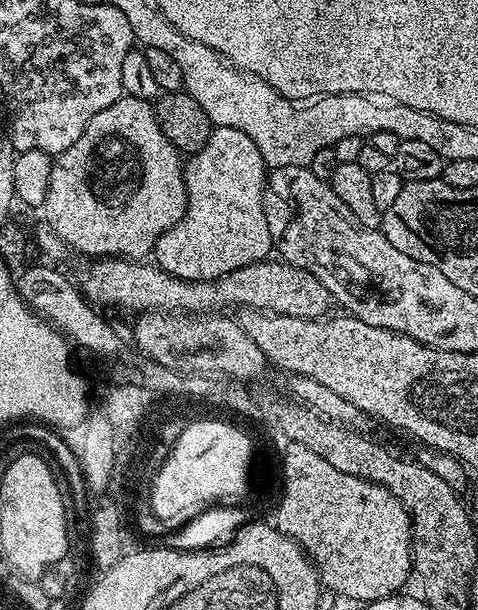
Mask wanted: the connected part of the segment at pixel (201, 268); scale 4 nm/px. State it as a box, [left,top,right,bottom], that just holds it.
[152,126,275,281]

